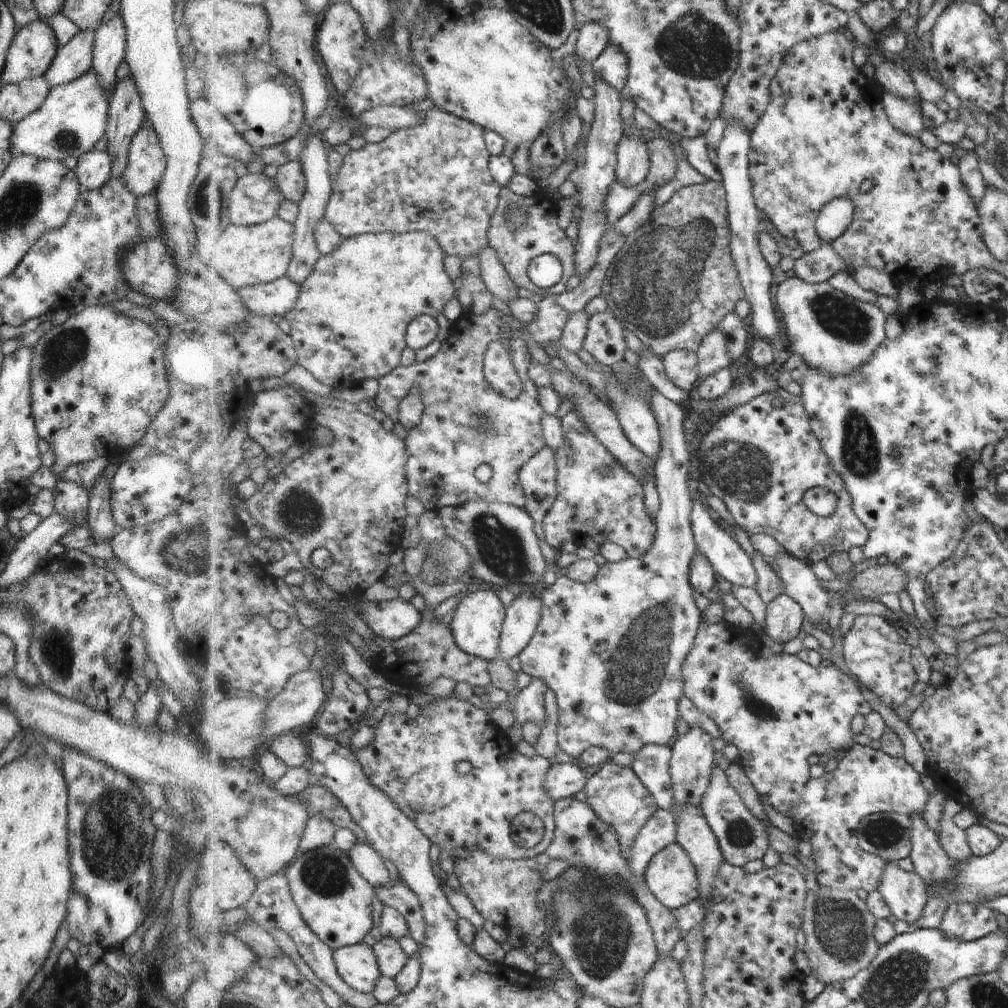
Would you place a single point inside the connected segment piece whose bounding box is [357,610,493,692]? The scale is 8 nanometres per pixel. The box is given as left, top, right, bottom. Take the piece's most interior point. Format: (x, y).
(430, 651)

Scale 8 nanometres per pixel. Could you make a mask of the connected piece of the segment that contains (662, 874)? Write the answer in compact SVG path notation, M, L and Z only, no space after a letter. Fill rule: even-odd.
M678 844L661 850L647 866L645 881L651 893L671 911L699 899L697 868Z

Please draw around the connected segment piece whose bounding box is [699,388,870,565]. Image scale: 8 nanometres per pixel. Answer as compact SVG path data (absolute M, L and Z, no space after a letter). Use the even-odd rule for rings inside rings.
M783 388L765 392L753 398L749 404L716 418L700 443L701 470L707 489L723 501L735 523L748 535L767 534L775 538L786 552L811 565L825 561L835 552L849 554L853 548L863 548L869 542L870 531L855 514L853 498L843 478L835 472L823 450L822 442L811 430L810 418L801 395L793 396ZM819 486L829 489L838 500L836 511L826 518L813 514L801 500L807 490Z

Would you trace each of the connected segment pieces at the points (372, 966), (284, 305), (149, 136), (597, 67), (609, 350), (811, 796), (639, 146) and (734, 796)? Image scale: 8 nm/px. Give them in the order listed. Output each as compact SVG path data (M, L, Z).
M365 942L347 946L334 952L334 960L340 976L344 982L347 982L348 986L357 992L374 993L376 984L383 974L373 947L367 946Z
M285 276L268 284L243 288L239 292L245 298L247 308L251 308L255 315L285 317L293 310L301 294L301 286Z
M140 127L129 142L121 177L127 191L135 198L155 192L165 166L156 133L152 128Z
M610 46L591 64L591 70L595 77L597 74L613 88L621 91L627 87L627 78L629 78L629 58L627 54L615 46Z
M608 307L603 313L589 318L588 334L584 350L601 365L609 366L622 362L627 350L623 323Z
M855 744L838 761L835 770L810 780L795 814L786 816L805 829L811 844L811 858L819 871L816 880L821 886L839 891L862 889L870 893L879 891L884 868L889 863L861 849L857 837L861 820L874 813L922 814L927 800L929 792L923 788L921 775L907 760Z
M625 136L617 146L616 181L627 188L635 188L647 180L649 166L647 139Z
M717 765L713 768L713 780L711 780L709 789L701 804L701 810L713 833L717 836L725 861L732 866L743 868L747 862L765 858L765 854L771 849L769 826L773 825L769 819L761 820L747 808L739 792L729 783L726 772Z

